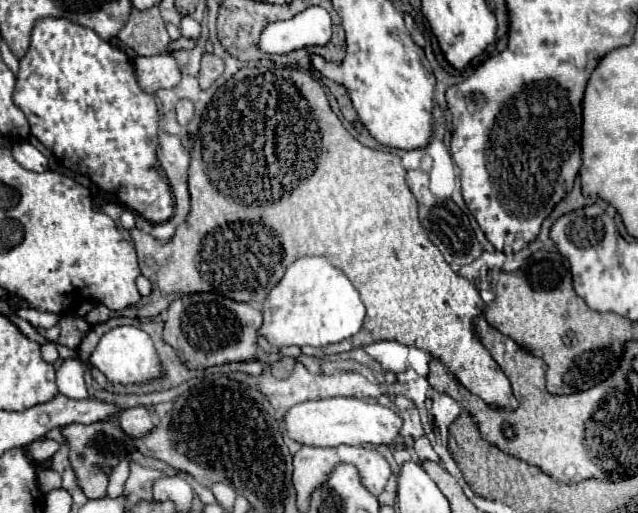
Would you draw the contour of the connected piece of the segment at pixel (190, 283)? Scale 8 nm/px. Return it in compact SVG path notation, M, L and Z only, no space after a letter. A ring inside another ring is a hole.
M265 66L241 68L233 78L229 78L213 94L207 110L203 112L201 124L199 124L199 138L201 138L201 148L197 148L197 146L193 148L189 176L187 176L189 196L191 196L191 212L189 212L187 220L177 226L177 230L175 230L175 234L173 234L173 238L169 242L159 242L151 234L141 232L137 228L131 230L131 238L133 238L133 244L135 244L135 250L137 250L137 258L139 258L139 264L141 264L141 274L151 280L153 292L147 298L141 298L141 304L135 304L133 308L125 308L121 312L113 312L113 310L105 308L103 304L95 304L95 308L85 316L85 320L89 324L101 324L101 322L107 322L109 318L117 318L117 316L129 316L129 318L139 318L139 320L153 318L153 316L159 316L163 310L167 310L167 306L173 300L177 300L183 294L191 294L191 292L219 292L219 294L223 294L223 296L227 296L231 300L237 300L237 302L259 302L261 304L265 300L267 292L283 278L287 266L293 260L297 260L301 256L325 256L333 266L341 268L349 276L349 280L355 284L355 288L359 290L361 300L367 306L367 316L365 316L365 324L363 324L365 332L359 332L357 336L353 336L349 340L343 340L339 344L331 344L331 346L325 346L325 348L305 346L305 348L301 348L303 354L315 356L315 358L323 358L323 356L341 354L341 352L347 352L347 350L371 344L373 340L397 340L397 342L407 344L407 346L417 344L419 348L427 350L433 358L439 358L471 394L479 396L489 406L497 406L497 408L503 408L503 410L515 410L519 406L515 396L513 396L513 392L511 392L511 384L509 384L507 376L503 374L499 364L491 358L489 350L479 340L475 340L473 318L477 318L483 312L485 302L481 300L479 290L469 280L465 280L463 276L459 276L459 274L455 274L451 270L451 266L445 262L441 250L429 240L427 232L419 224L417 200L415 200L415 196L411 194L411 190L409 190L409 186L405 182L405 174L407 172L401 166L401 158L397 154L373 150L373 148L367 148L361 142L357 142L343 128L341 120L333 114L333 110L329 106L329 100L325 96L325 90L319 84L319 80L315 80L309 72L301 72L301 70L293 68L293 66L283 66L283 68L265 68ZM261 132L265 136L263 150L265 150L265 158L267 158L267 164L265 164L267 170L261 170Z

